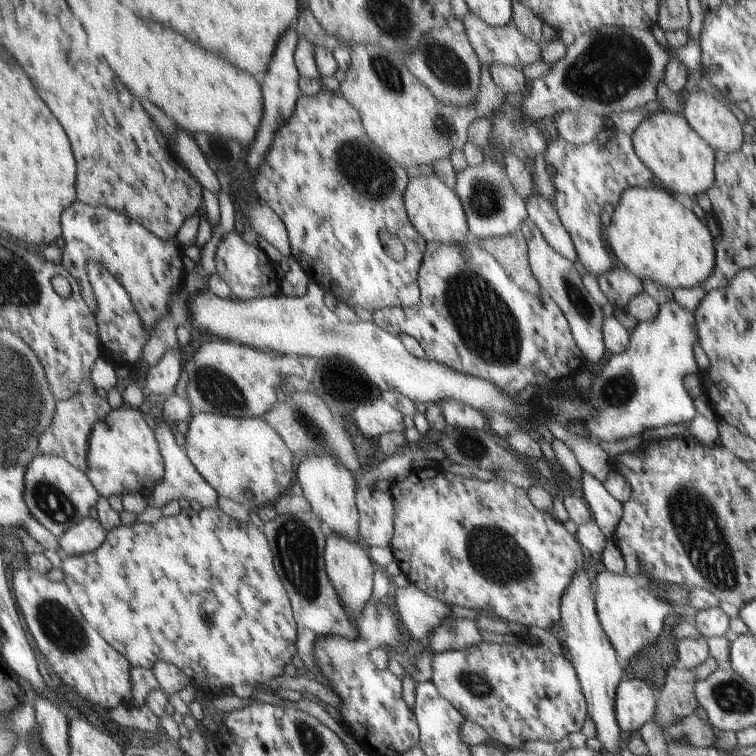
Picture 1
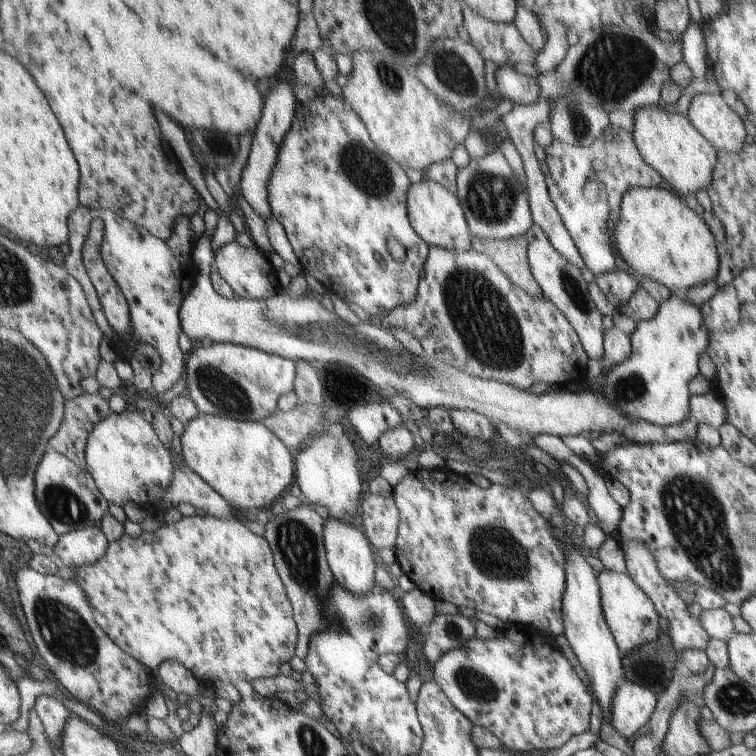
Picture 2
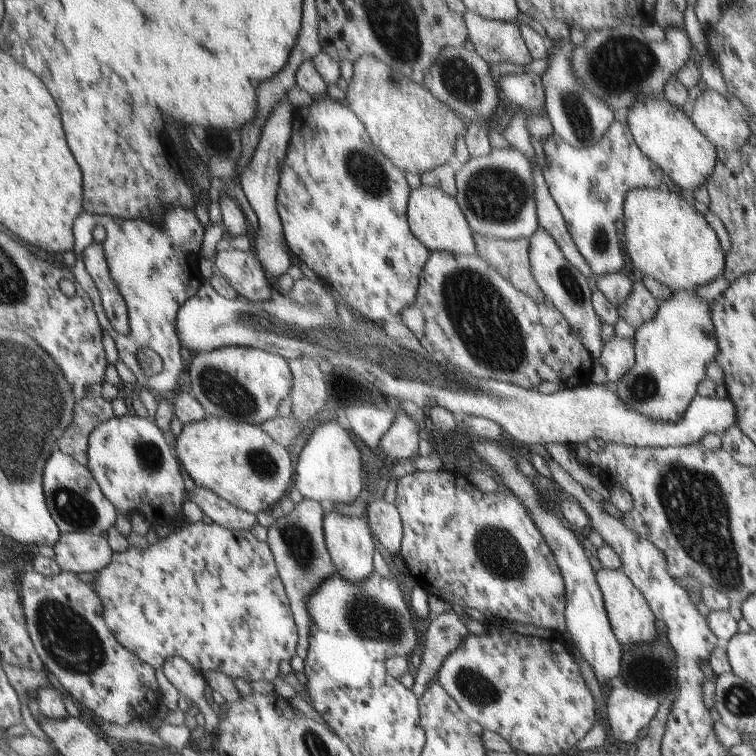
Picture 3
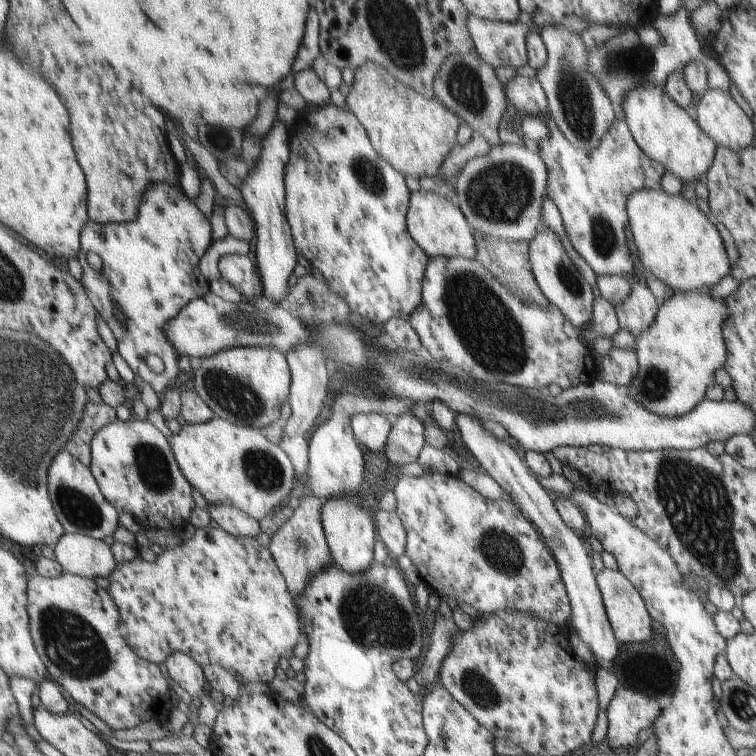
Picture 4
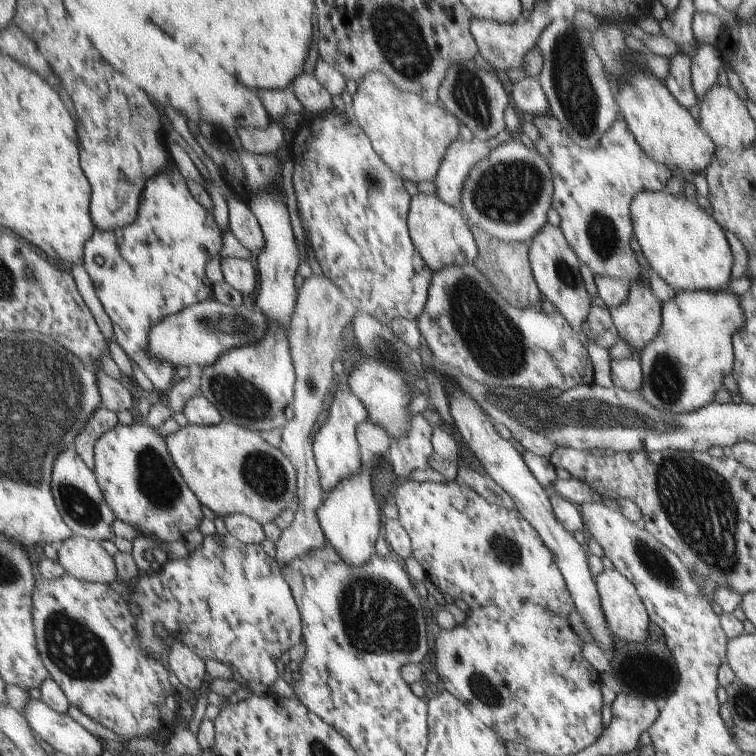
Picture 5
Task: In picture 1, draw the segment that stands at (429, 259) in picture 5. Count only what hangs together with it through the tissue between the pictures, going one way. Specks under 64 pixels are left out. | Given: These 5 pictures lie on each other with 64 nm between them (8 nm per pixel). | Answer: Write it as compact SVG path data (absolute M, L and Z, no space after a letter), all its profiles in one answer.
M416 176L408 182L404 192L404 206L410 224L419 231L422 238L429 241L442 242L448 246L459 245L460 240L466 238L466 232L470 224L466 224L466 217L462 210L459 196L456 196L444 182L440 182L436 176Z

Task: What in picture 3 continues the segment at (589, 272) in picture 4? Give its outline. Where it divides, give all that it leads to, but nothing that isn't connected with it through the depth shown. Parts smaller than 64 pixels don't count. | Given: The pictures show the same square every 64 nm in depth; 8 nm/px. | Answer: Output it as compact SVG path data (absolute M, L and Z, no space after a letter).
M541 172L536 173L535 184L540 226L542 226L548 234L554 236L556 242L559 243L559 246L563 250L563 254L580 269L582 274L585 274L588 278L594 277L595 274L590 268L590 265L586 262L582 254L580 254L574 242L572 242L572 237L568 232L564 217L556 202L554 202L548 190L548 186L546 186L544 175Z

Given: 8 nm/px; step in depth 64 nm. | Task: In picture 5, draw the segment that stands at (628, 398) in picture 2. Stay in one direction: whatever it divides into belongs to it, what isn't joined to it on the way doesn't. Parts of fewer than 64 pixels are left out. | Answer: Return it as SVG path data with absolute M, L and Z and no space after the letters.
M679 291L663 304L663 329L655 341L640 354L639 361L644 372L642 388L639 394L652 406L674 413L689 413L712 404L714 394L722 386L722 378L732 372L732 360L735 360L733 339L743 332L747 325L740 296L726 291Z

